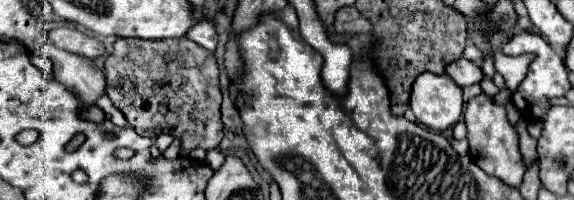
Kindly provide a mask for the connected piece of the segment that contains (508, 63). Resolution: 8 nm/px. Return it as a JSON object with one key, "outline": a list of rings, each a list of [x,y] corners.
{"outline":[[[501,50],[495,52],[495,70],[497,70],[499,74],[503,74],[505,86],[507,86],[509,92],[515,92],[517,86],[521,84],[523,76],[527,74],[527,68],[529,68],[529,64],[531,64],[531,58],[535,58],[535,56],[531,56],[531,54],[521,54],[521,56],[513,56],[513,58],[511,58],[511,56],[503,54]]]}

